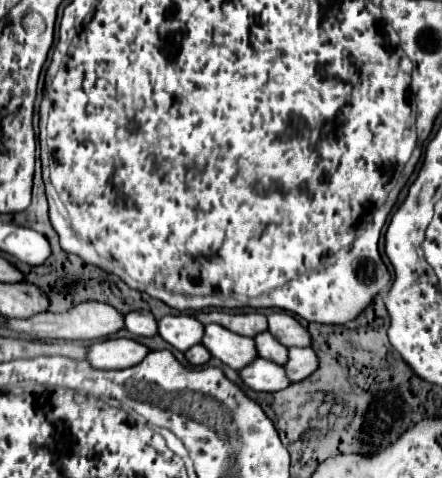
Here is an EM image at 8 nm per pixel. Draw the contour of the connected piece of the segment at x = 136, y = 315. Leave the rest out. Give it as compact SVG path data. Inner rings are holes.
M129 312L125 316L125 328L135 336L155 336L157 334L157 320L151 312Z

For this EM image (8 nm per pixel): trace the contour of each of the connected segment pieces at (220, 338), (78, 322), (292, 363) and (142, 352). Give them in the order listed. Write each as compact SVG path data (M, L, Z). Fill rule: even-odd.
M219 324L205 326L203 346L233 370L243 370L243 366L249 366L259 356L253 338L229 332Z
M83 302L79 306L73 306L71 310L63 314L43 312L27 320L7 320L7 328L19 332L19 334L31 334L33 338L55 338L55 340L99 340L109 334L115 334L123 328L123 314L115 310L111 304L103 302Z
M289 348L289 362L285 364L285 372L291 382L309 378L309 374L315 372L315 366L319 366L319 358L311 348Z
M111 338L89 346L87 360L95 368L103 370L117 370L117 368L131 368L139 364L149 354L149 348L131 338Z

